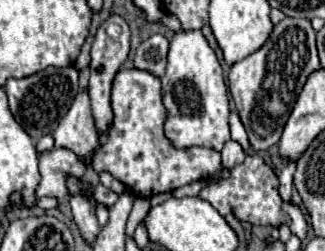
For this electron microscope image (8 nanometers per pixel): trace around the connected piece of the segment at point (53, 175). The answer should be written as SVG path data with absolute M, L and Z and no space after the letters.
M52 149L52 151L44 151L40 153L40 175L42 181L38 185L36 197L56 197L58 201L68 197L68 189L66 189L66 175L74 175L76 179L80 179L84 175L86 167L84 163L72 155L72 151L68 149Z

